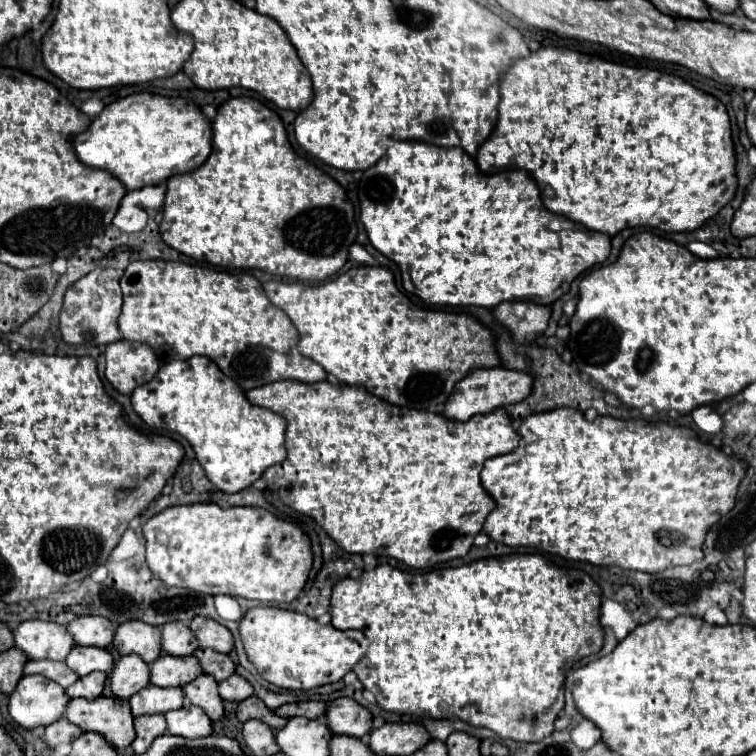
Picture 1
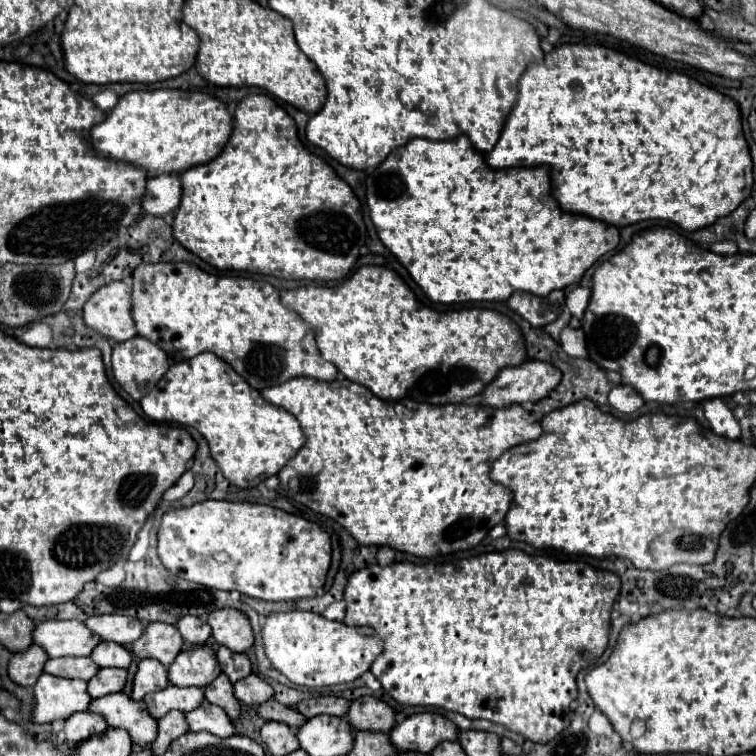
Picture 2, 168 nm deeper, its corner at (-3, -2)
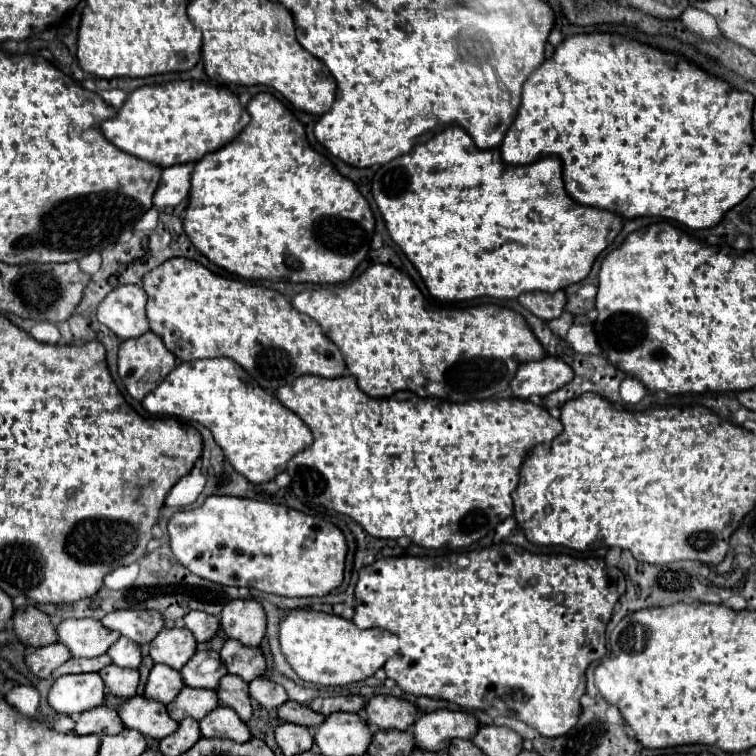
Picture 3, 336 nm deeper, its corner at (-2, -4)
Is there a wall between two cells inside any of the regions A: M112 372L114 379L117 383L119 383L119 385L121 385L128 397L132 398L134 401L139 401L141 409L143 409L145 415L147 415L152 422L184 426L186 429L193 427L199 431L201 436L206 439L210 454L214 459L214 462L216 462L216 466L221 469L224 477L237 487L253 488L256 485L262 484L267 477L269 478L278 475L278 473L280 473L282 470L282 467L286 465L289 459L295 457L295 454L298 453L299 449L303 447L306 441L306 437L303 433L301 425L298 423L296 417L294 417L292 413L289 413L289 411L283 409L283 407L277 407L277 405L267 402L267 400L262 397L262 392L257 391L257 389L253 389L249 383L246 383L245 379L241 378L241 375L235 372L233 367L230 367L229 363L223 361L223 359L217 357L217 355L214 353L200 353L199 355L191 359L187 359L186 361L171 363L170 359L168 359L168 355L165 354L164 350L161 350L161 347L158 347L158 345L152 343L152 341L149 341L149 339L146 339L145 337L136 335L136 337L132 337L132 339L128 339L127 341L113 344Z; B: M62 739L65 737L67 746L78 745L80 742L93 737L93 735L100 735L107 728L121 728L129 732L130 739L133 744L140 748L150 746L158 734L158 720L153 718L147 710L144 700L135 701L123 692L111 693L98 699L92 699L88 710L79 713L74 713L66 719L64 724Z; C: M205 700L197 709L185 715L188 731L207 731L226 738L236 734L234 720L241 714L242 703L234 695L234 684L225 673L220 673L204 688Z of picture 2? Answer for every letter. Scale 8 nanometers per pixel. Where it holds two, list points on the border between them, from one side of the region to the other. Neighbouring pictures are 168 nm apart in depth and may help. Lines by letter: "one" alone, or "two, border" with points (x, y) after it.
A: two, border (171, 363), (152, 389), (138, 400)
B: two, border (87, 710), (98, 713), (109, 727)
C: two, border (206, 702), (217, 704), (233, 720)

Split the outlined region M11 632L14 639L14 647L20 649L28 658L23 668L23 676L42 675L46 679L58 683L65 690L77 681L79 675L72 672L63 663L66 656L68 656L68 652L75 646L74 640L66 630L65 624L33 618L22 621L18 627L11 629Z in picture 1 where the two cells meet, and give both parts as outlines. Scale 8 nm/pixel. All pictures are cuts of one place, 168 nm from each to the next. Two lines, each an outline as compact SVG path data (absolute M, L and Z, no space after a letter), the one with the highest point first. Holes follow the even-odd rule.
M33 618L22 621L11 632L14 647L32 661L47 659L63 662L75 646L65 624L57 622Z
M28 660L23 668L23 676L27 675L42 675L58 683L63 689L68 689L70 685L73 685L77 681L79 675L72 672L69 667L60 661L43 660Z

